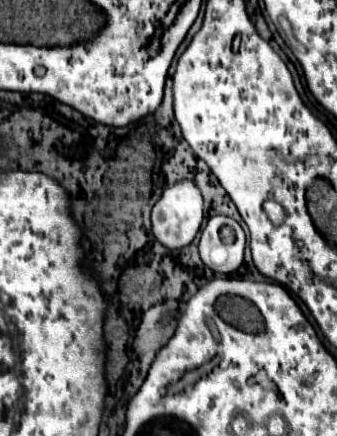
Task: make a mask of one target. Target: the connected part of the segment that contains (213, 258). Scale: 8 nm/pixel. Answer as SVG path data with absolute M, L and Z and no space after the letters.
M212 216L200 236L202 262L220 274L236 272L244 260L246 234L242 226L228 216Z

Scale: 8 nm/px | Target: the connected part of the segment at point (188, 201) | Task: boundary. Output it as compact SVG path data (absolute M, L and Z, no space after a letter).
M182 180L182 182L176 182L174 186L166 188L162 192L162 198L154 204L151 211L153 235L162 246L166 246L170 250L188 246L194 240L194 236L198 234L200 224L202 224L202 194L196 188L196 184L190 180Z

